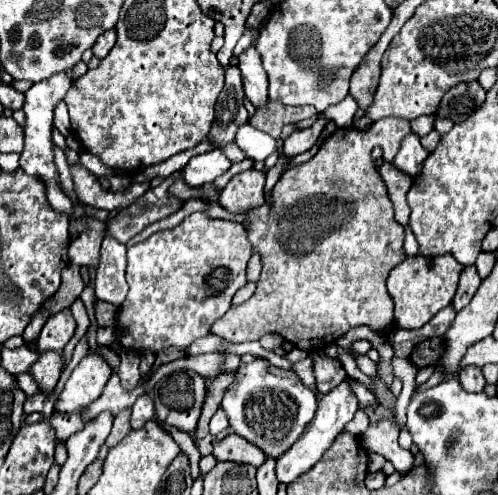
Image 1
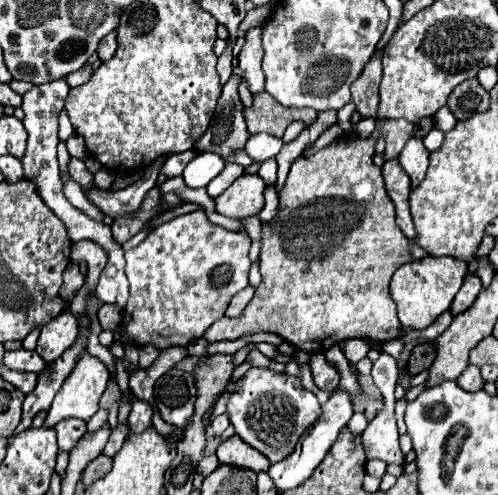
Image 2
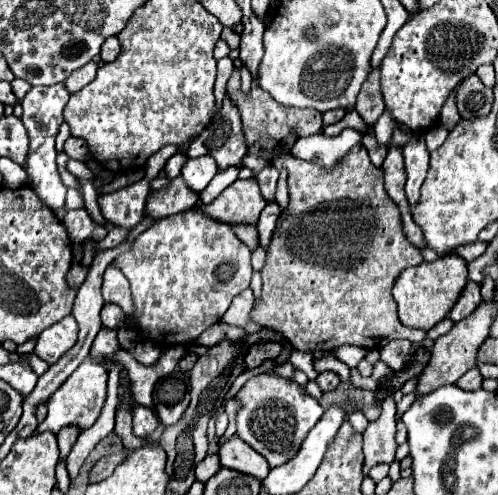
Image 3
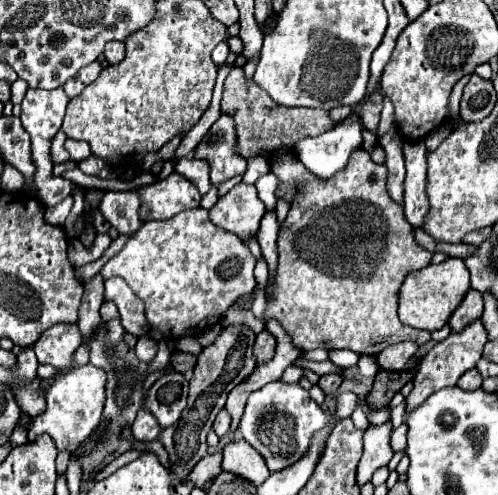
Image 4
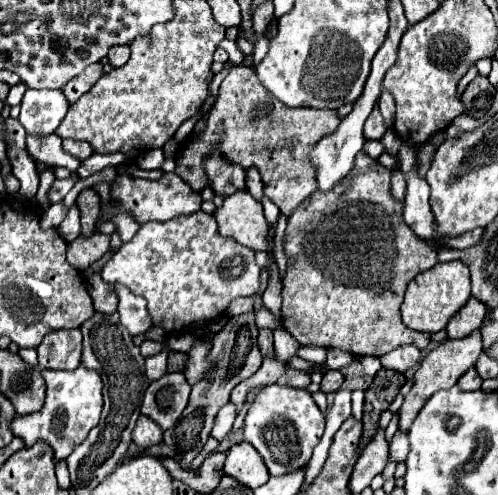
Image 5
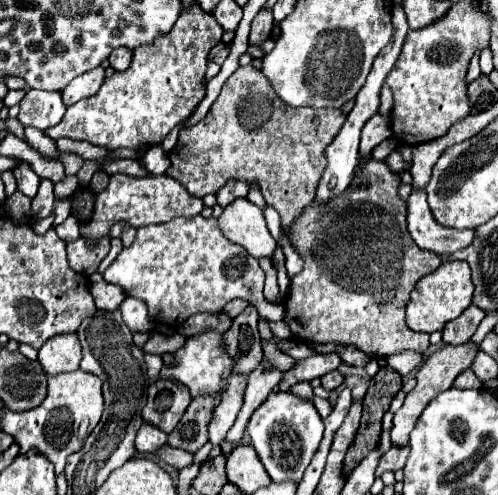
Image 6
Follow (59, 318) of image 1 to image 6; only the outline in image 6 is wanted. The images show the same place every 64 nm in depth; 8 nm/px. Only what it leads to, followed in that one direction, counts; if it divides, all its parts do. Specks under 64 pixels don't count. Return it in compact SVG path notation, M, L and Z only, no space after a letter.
M76 332L70 334L56 334L44 342L38 350L38 362L42 364L44 372L60 374L60 372L74 372L82 360L82 348Z

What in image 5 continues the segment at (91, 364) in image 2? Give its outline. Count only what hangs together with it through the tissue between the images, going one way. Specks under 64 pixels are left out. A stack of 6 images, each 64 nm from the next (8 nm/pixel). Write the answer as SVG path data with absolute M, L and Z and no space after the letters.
M78 366L76 370L42 370L46 380L46 402L40 412L28 416L16 416L12 420L12 432L32 446L38 440L46 440L54 448L54 460L62 460L72 454L72 448L84 442L88 432L100 422L102 412L102 376L96 370Z

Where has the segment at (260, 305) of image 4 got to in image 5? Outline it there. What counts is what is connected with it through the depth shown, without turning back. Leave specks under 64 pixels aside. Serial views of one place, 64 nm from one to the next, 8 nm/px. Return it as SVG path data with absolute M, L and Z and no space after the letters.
M268 308L254 310L254 316L256 316L256 324L258 324L258 328L272 328L272 326L278 326L274 314L272 314Z

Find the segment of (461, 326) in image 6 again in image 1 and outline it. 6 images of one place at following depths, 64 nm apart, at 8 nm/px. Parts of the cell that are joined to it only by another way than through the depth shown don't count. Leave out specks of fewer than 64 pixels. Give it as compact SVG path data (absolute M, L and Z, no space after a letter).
M464 266L462 274L460 274L460 282L458 282L458 292L456 292L454 300L452 300L452 306L454 306L456 312L462 310L462 308L472 300L472 296L474 296L474 292L478 290L480 282L482 282L482 280L480 280L480 276L478 276L476 266Z

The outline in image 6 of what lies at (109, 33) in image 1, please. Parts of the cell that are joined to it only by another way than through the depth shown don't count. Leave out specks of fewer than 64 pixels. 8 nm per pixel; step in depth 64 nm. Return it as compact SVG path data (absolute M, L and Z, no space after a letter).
M116 48L112 54L110 54L110 66L114 68L114 70L124 70L124 68L128 68L128 64L130 64L130 60L132 60L132 50L128 50L128 48Z

